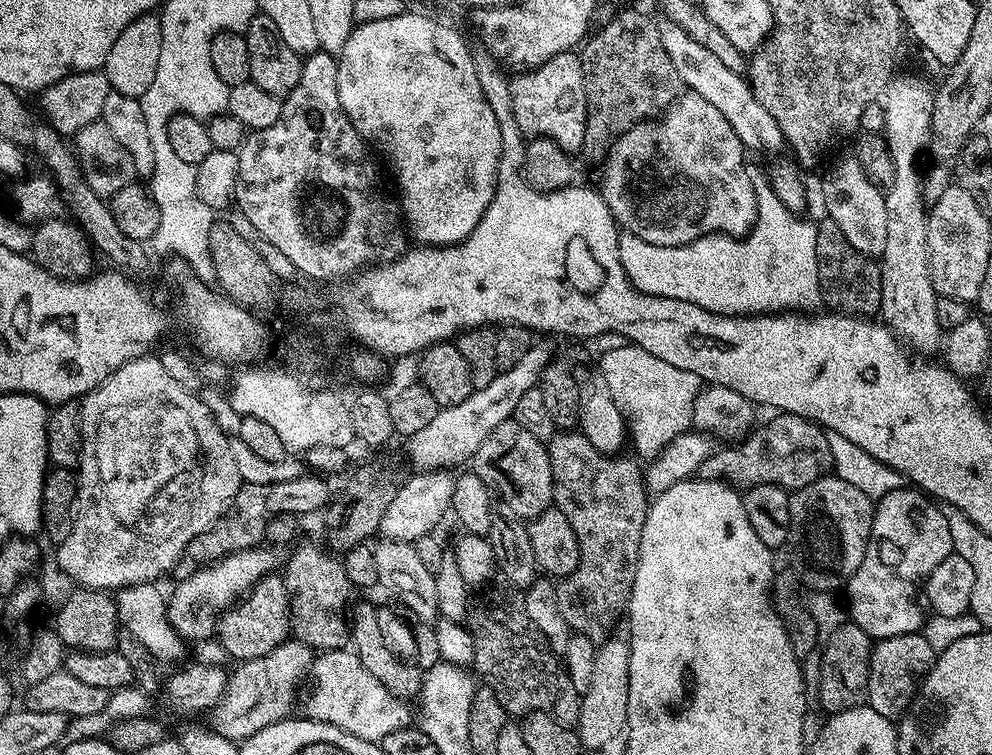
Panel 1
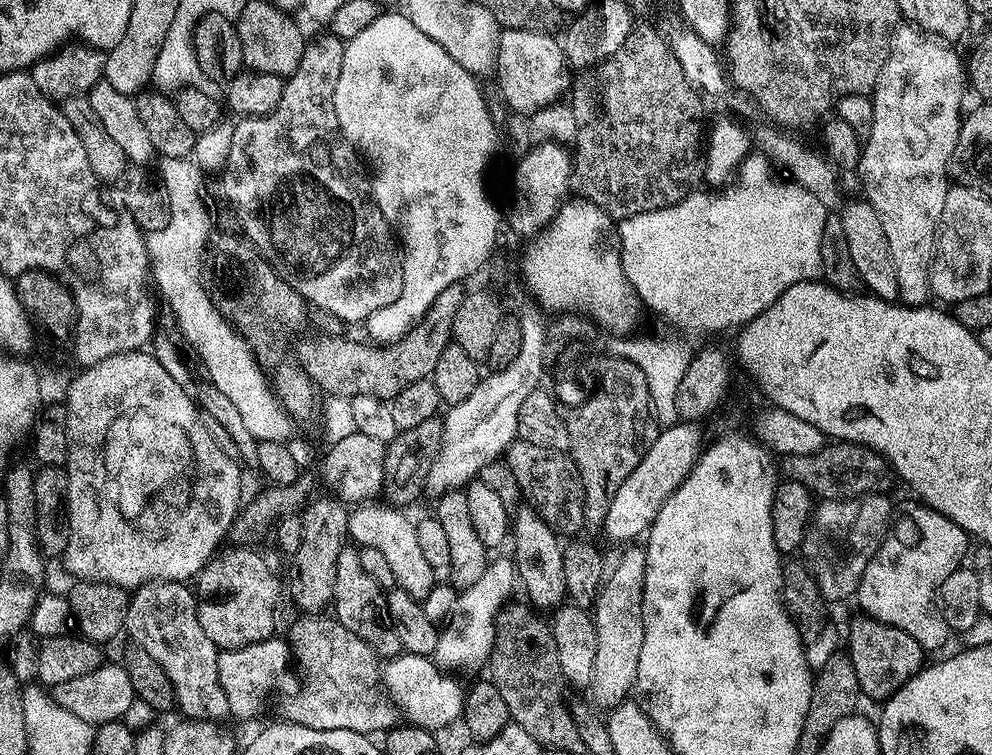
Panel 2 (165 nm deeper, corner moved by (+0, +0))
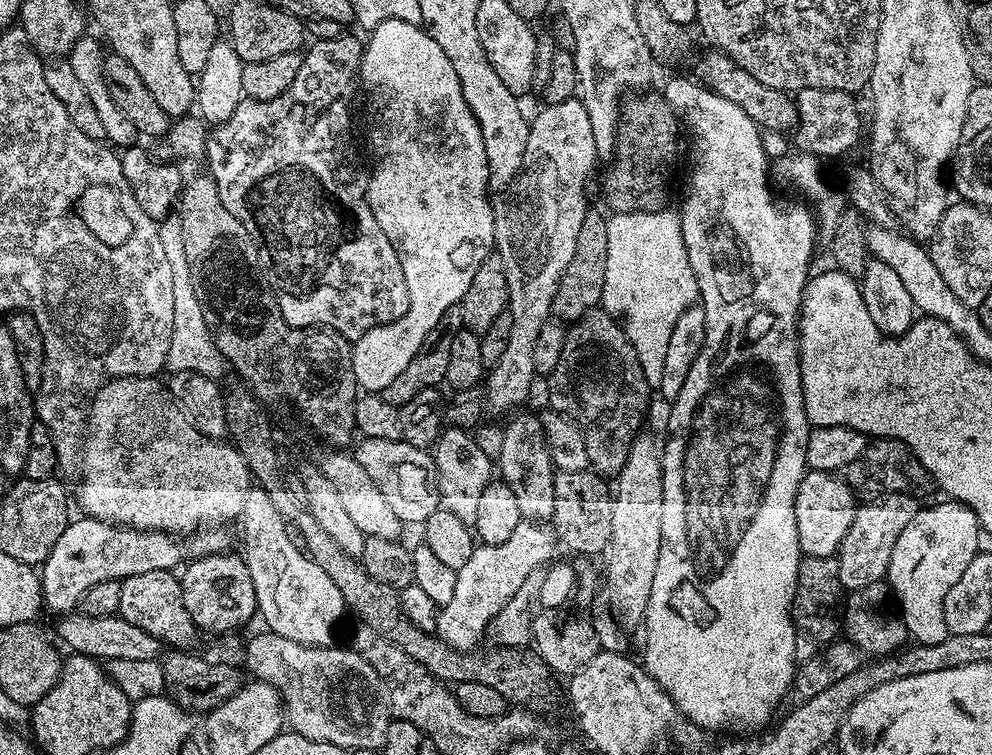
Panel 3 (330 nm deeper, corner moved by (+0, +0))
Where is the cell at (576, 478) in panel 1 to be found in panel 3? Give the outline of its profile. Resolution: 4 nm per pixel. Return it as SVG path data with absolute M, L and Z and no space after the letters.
M603 310L588 312L567 329L561 356L551 375L547 377L548 404L553 412L563 412L582 430L586 438L588 468L598 476L615 478L626 466L626 458L632 449L632 441L641 431L640 423L648 412L648 392L650 386L644 377L642 366L634 346L621 330L620 323Z

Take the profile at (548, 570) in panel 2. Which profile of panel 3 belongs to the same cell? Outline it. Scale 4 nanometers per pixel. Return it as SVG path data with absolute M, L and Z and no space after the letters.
M517 411L509 424L503 425L502 450L498 457L498 476L514 490L521 517L528 522L544 522L554 510L554 478L556 472L544 441L539 415Z

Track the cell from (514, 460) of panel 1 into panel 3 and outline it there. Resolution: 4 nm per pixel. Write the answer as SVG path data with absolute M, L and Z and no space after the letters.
M591 470L557 471L554 478L554 510L550 518L553 523L556 522L554 528L559 543L563 547L565 544L572 552L581 552L584 558L596 558L592 556L599 552L601 555L610 542L614 518L613 495L609 481Z

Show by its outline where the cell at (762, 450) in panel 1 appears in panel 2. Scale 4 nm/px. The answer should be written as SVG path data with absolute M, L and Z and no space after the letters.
M836 442L824 447L818 454L790 456L783 463L788 471L787 479L806 486L806 490L820 500L856 500L859 496L884 494L894 481L892 466L885 460L884 454L864 444Z

